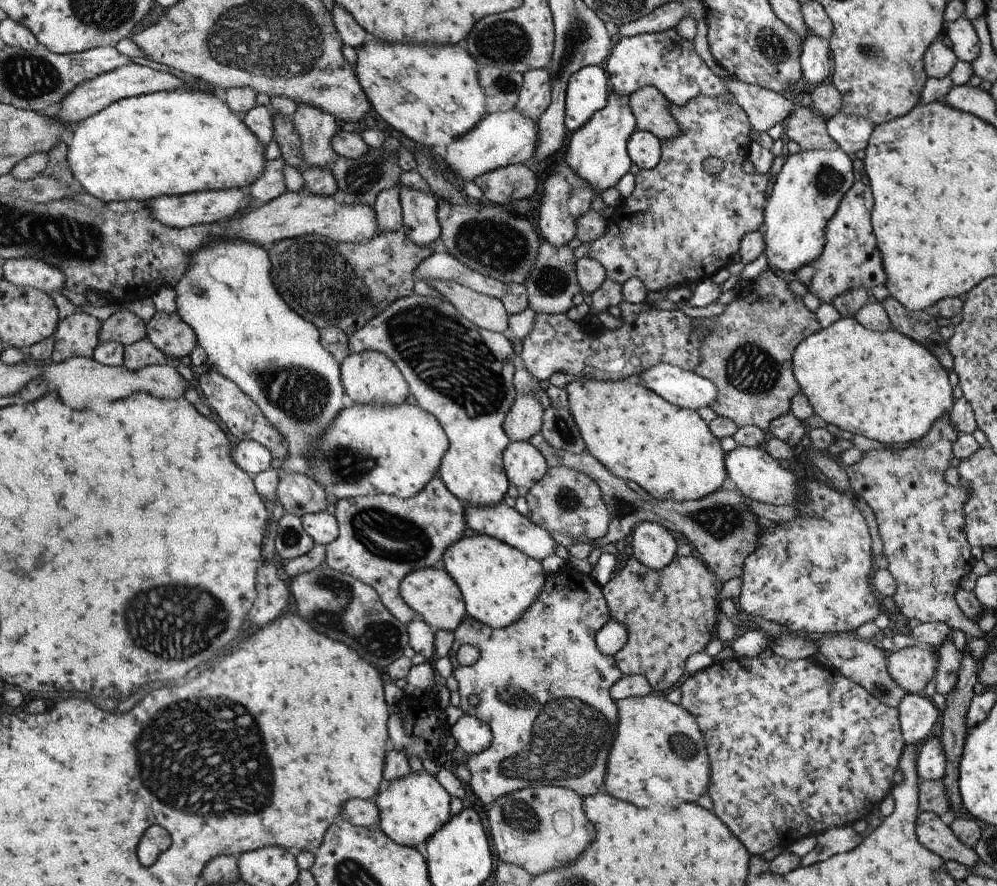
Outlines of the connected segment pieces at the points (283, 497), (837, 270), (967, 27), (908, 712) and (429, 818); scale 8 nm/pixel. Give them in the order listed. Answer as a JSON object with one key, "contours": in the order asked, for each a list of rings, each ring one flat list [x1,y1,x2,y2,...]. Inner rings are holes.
{"contours":[[[282,468,276,469,279,474,277,500,280,500,286,513,305,514,319,513,328,508,326,491,308,475,286,473]],[[855,181,840,201,834,216,826,223,823,251,818,258,793,272,797,280,821,302,833,304,833,300,846,291,871,290,873,286,885,286,887,283,883,258,871,225,873,206,873,192,867,181]],[[958,18,951,23,946,23,944,34,952,41,952,50,956,53,957,60,972,62,981,53,980,36,969,19]],[[906,693,900,699,899,719,906,744,919,746,931,736,932,725,938,720,938,708,924,693]],[[425,769,410,772,405,777,384,783,377,794,375,803,379,810,379,826,399,845,416,847,450,820,450,799,440,781]]]}

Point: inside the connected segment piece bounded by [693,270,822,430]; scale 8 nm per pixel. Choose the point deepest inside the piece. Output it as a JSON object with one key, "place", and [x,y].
{"place":[748,354]}

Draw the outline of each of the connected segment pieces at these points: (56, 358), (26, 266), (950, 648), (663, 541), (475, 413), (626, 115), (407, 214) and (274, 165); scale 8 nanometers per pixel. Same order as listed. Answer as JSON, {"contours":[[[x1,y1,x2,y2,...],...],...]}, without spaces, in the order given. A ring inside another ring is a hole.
{"contours":[[[85,312,62,319,55,336,51,361,61,363,72,357,93,358,100,342,102,322]],[[35,258,8,259,3,265,3,270,2,277,11,283,23,287,36,287,46,293,62,290,67,284,63,270]],[[951,637,941,644,938,667,934,676,937,684,936,692,946,696,956,686,963,654,964,652,958,650,952,643]],[[641,522,632,536,633,555,649,569,660,571,676,556,676,540,663,524]],[[412,294,395,300,372,321,350,335,350,350,352,353,378,351,387,354,408,381,409,392,414,394,418,404,438,419,449,440,448,450,439,466,440,478,454,496,464,504,476,506,495,505,503,500,510,486,503,463,503,452,510,442,503,422,518,395,512,379,519,366,508,334,476,326,464,318,453,304,438,296]],[[610,91,606,106,596,111,584,126,568,136,565,162,601,194,607,188,616,186,618,180,630,170,633,162,628,156,627,142,637,129,629,95]],[[402,187,399,191,403,231,418,246,440,241,441,226,437,210,441,203,432,193]],[[282,157,268,161,262,176,246,188,257,204,266,204,288,192,283,173,285,164]]]}

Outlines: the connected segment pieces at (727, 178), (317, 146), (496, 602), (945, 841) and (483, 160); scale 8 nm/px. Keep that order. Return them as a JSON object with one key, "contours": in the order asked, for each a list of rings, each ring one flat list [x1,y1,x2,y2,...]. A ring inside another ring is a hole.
{"contours":[[[698,95,684,106,671,103,670,112,681,126,677,137,661,141,660,162,651,169,640,169,635,174,635,188,632,195,622,198,622,204,614,209,607,219,604,236,588,243,586,256,597,260,605,268,607,278,625,283,628,279,640,279,654,294,662,288,691,285,711,279,719,270,732,263,732,256,739,252,745,234,762,230,763,210,767,205,766,187,768,175,744,173,742,162,747,159,751,142,751,129,747,114,737,102,725,103,719,99],[717,156,724,160,724,170,713,175,704,171,704,160]],[[300,103,292,117,301,136,301,155,305,160,305,168,328,168,335,152,331,138,338,131,335,116,308,103]],[[464,535,444,551,442,559,445,570,461,590,467,616,495,629,516,622,541,593,545,581,541,561,490,535]],[[919,812,915,823,918,842,945,862,959,862,971,870,980,859,974,849,956,838,954,831,936,813]],[[516,110,486,114,472,130,447,144,444,160,464,182,476,181,490,171,530,160,537,134,537,122]]]}

